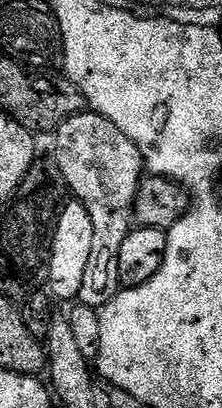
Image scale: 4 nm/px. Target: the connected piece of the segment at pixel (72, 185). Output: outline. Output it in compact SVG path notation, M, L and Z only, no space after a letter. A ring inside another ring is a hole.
M92 112L71 115L66 122L62 122L57 127L55 137L57 137L53 142L54 148L57 149L55 161L59 172L63 172L63 180L68 193L85 206L94 224L91 256L88 257L82 287L79 288L77 298L80 305L103 308L122 289L121 281L119 280L117 253L119 252L119 247L123 245L123 240L127 240L129 231L135 222L133 201L143 177L141 153L139 148L135 148L133 141L127 136L123 136L123 132L119 132L119 128L115 128L115 124L111 124L111 120L107 120L101 114Z

